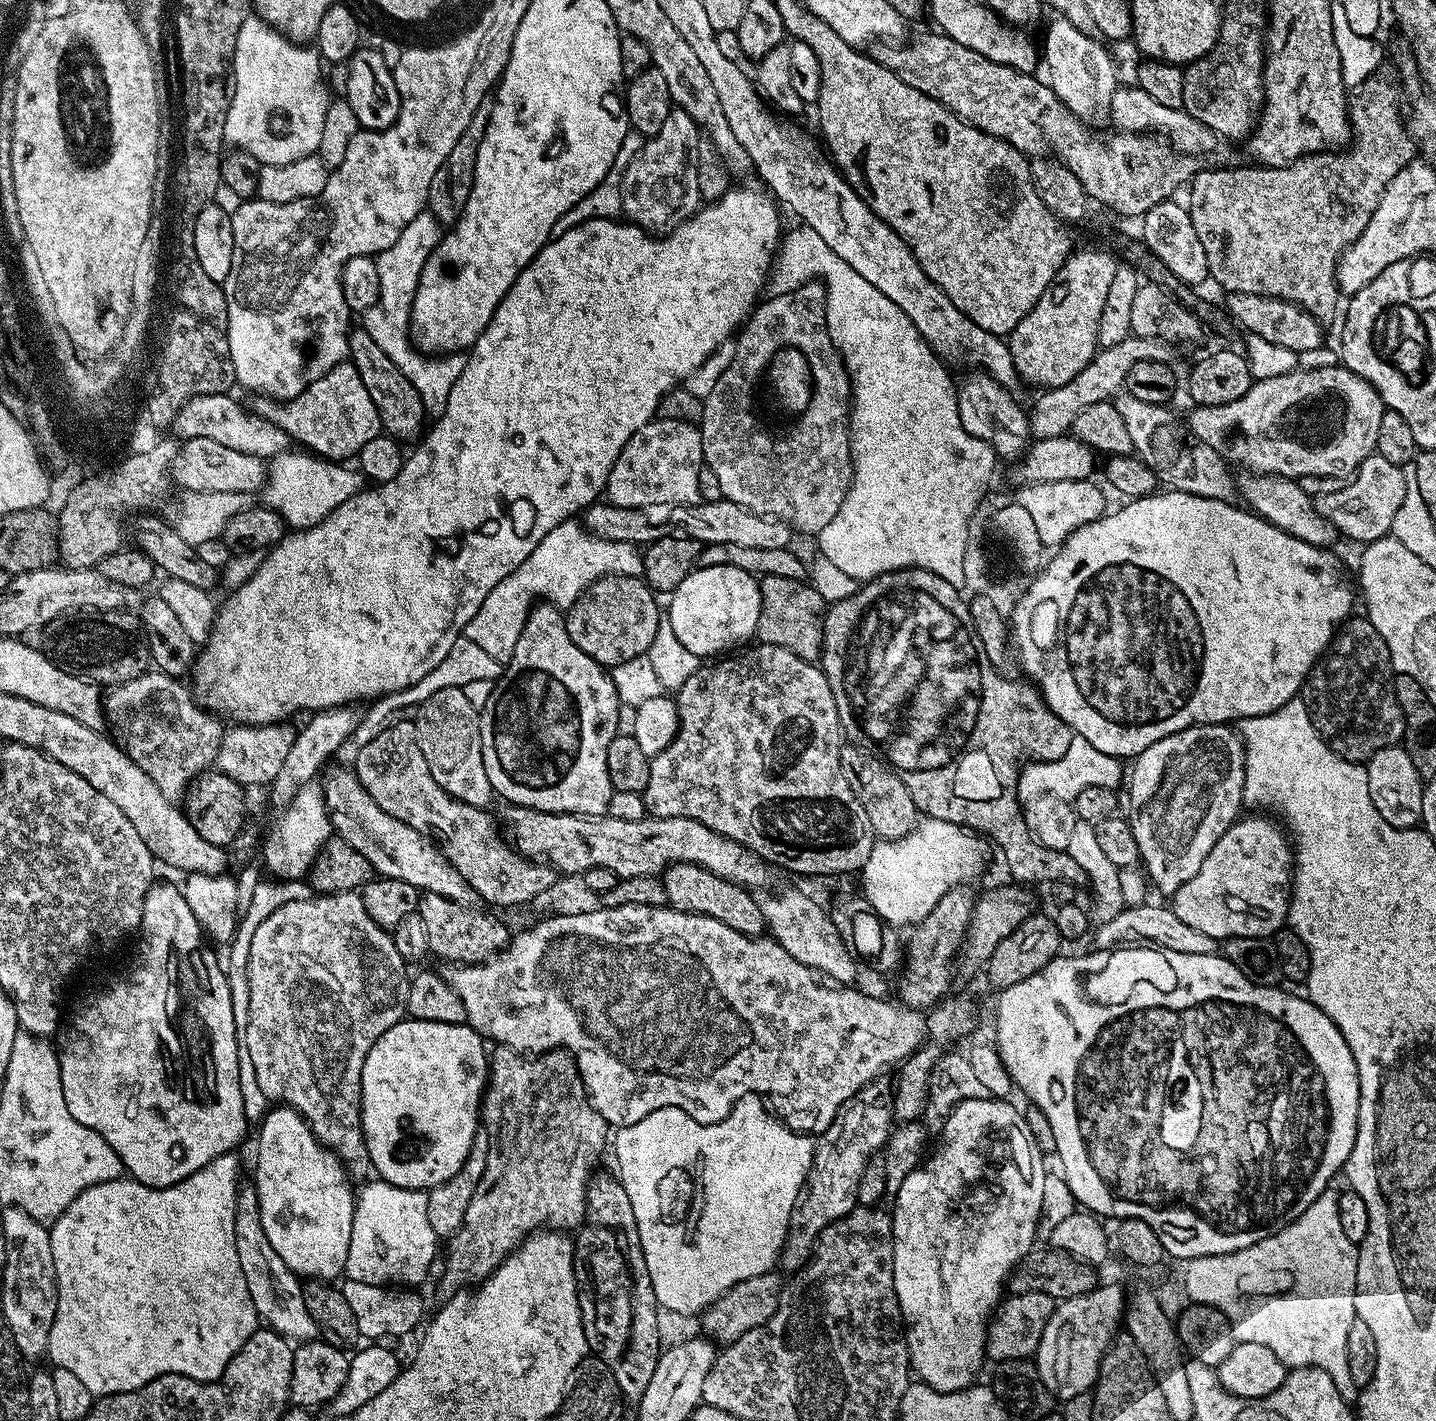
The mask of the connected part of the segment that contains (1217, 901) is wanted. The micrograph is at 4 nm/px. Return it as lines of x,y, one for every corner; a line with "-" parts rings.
1245,815
1229,826
1222,838
1214,842
1214,850
1206,854
1198,874
1170,898
1172,912
1186,926
1210,934
1217,942
1234,936
1271,937
1285,927
1288,918
1294,868
1289,837
1281,825
1280,829
1271,824
1267,815
1252,815
1256,816

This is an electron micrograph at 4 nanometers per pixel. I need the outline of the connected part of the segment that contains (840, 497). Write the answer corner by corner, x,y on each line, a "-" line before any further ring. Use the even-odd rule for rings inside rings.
819,279
809,280
807,284
798,286
793,292
787,292
781,296
769,295
767,299
757,303
744,327
739,329
738,335
734,340
736,349
734,350
733,361
730,362
730,366
727,366
726,370
723,371
718,382
715,383
714,390
711,391
710,396
704,400
704,413
698,425
700,437
702,438
702,446
704,447
704,464
710,470
714,470
714,474
718,478
718,486
722,486
722,494
725,500
734,502
738,506
742,506
751,512
757,512
759,516
773,516
775,520
784,520
797,533
812,532
812,534
819,534
826,526
826,522
830,522
830,518
834,518
834,514
838,514
838,510
842,506
842,502
846,498
849,488
852,486
852,442
850,439
852,380
848,376
848,368
845,366
840,352
834,346
834,342
828,333
828,323
826,322
826,290
-
783,348
797,348
806,358
806,362
810,366
810,374
812,375
812,397
806,406
806,410
799,413
797,420
800,421
798,421
785,436
772,436
768,440
767,430
760,428
758,421
752,420
752,391
755,390
756,383
762,380
762,377
767,373
768,363
772,361
774,354

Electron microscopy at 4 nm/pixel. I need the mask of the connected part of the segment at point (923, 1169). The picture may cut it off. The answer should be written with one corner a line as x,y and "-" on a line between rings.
989,1098
964,1100
957,1104
947,1116
943,1117
944,1133
940,1136
940,1149
932,1157
929,1155
905,1180
899,1181
897,1188
900,1189
896,1192
896,1205
890,1208
892,1249
894,1250
894,1290
898,1298
900,1317
904,1319
906,1329
908,1362
911,1371
915,1375
916,1372
920,1375
917,1376
919,1383
929,1384
931,1388
939,1392
961,1392
964,1388
973,1387
975,1380
972,1379
979,1374
980,1367
986,1364
986,1329
989,1327
990,1317
997,1311
1005,1295
1012,1271
1029,1252
1033,1251
1035,1244
1032,1243
1035,1242
1036,1236
1038,1237
1042,1210
1042,1182
1046,1175
1046,1167
1044,1168
1046,1156
1034,1142
1034,1134
1030,1134
1030,1126
1026,1126
1023,1111
1008,1103
1012,1102
1004,1098

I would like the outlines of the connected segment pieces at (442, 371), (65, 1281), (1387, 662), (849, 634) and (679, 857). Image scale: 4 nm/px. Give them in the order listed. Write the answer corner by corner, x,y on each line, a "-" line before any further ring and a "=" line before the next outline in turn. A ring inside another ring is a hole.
425,210
416,215
402,230
402,234
398,234
398,240
375,257
380,293
362,314
362,326
366,334
374,338
374,346
379,346
382,354
386,354
402,370
411,385
418,390
422,406
432,418
440,416
446,410
446,398
450,398
450,390
454,390
454,382
458,382
468,361
464,352
453,352
443,358
429,358
414,346
410,335
414,294
418,290
420,275
430,254
440,245
441,235
442,225
433,218
431,212
=
228,1150
221,1151
218,1158
214,1158
206,1166
202,1166
202,1170
198,1170
194,1174
190,1174
182,1182
173,1184
171,1188
147,1188
145,1184
138,1183
137,1180
131,1178
121,1178
119,1180
107,1180
101,1184
96,1184
92,1188
75,1196
70,1202
68,1209
62,1215
55,1217
51,1221
48,1237
50,1238
50,1250
54,1254
54,1270
56,1271
56,1289
58,1290
58,1298
56,1299
56,1313
54,1314
54,1322
48,1331
48,1342
46,1345
46,1353
53,1361
51,1362
57,1368
65,1368
70,1370
70,1374
74,1374
82,1381
82,1386
86,1386
86,1390
90,1390
93,1398
102,1396
112,1396
116,1392
129,1392
130,1390
138,1390
142,1385
149,1384
154,1378
159,1376
189,1376
192,1380
219,1380
220,1375
226,1370
226,1366
234,1358
234,1354
244,1345
249,1338
254,1335
258,1327
258,1315
255,1310
254,1301
250,1298
250,1289
246,1286
246,1274
242,1274
242,1262
238,1262
238,1246
236,1245
236,1231
234,1230
234,1214
236,1213
236,1195
240,1193
242,1181
240,1181
240,1160
234,1153
=
1353,615
1337,628
1327,652
1304,682
1302,699
1308,706
1314,730
1318,730
1330,750
1334,750
1334,754
1338,754
1343,760
1364,764
1371,756
1378,754
1378,750
1395,748
1403,741
1404,715
1398,706
1392,685
1394,673
1390,650
1376,627
1363,615
1359,615
=
903,568
897,572
889,572
887,576
877,576
875,580
865,583
863,586
857,587
857,590
853,596
844,596
836,605
829,607
824,613
824,648
820,651
820,658
818,661
819,667
824,670
824,677
830,682
837,682
837,673
840,673
839,684
844,682
844,686
848,688
846,684
846,678
850,678
848,674
854,674
854,672
848,672
848,670
854,670
854,668
841,668
841,666
854,666
854,662
864,660
864,674
868,677
866,682
862,682
862,688
858,688
860,692
854,694
856,702
862,702
860,709
866,710
868,702
874,702
874,686
878,683
880,686
880,678
886,678
886,652
888,652
888,646
892,644
892,640
896,638
896,634
900,632
900,628
904,624
908,624
908,634
912,640
912,644
916,646
916,642
920,644
916,652
912,654
920,654
922,650
922,668
916,676
916,672
912,674
916,680
914,680
914,688
920,690
920,682
924,678
924,672
926,668
930,666
930,654
936,646
940,644
946,644
946,642
952,642
954,638
960,638
960,636
973,636
976,631
974,630
974,622
970,618
970,610
968,609
968,600
962,595
961,589
950,586
950,582
946,582
946,578
938,578
938,574
930,574
930,570
922,570
921,568
-
872,616
872,626
868,626
866,618
=
508,804
501,810
500,816
508,827
507,839
513,848
530,860
538,860
555,868
557,873
576,872
582,874
586,870
594,870
594,866
602,866
606,870
614,870
618,878
638,878
639,876
660,876
671,864
697,864
718,878
726,878
741,888
757,890
768,884
769,865
758,854
744,848
738,842
710,830
702,822
685,816
649,816
638,822
625,822
623,818
603,816
575,816
569,812
539,812
533,808
522,808
519,804

